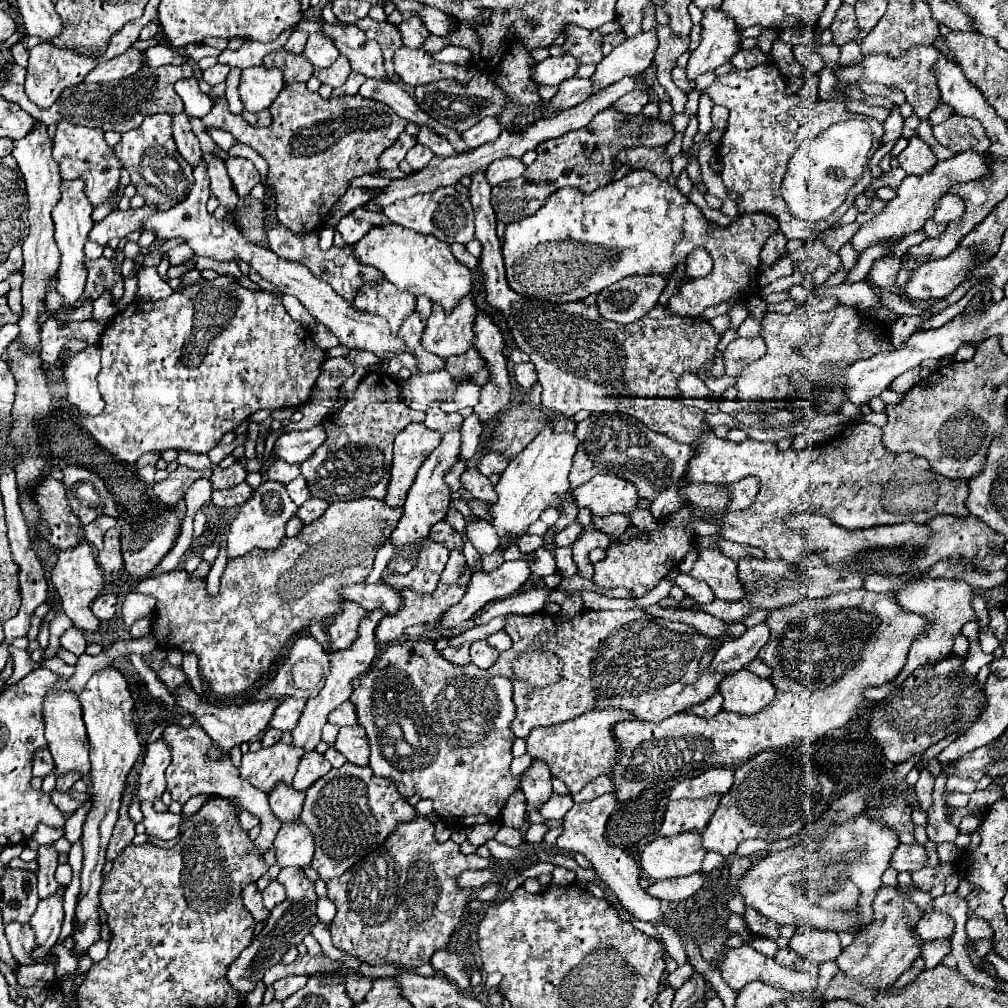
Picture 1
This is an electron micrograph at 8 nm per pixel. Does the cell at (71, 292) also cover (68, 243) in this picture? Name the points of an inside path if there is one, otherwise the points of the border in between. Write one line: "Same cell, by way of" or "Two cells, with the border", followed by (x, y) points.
Same cell, by way of (70, 268)

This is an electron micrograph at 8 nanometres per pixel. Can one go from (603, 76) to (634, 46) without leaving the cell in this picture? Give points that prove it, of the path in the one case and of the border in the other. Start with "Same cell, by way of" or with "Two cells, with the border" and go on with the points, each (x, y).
Same cell, by way of (620, 62)

